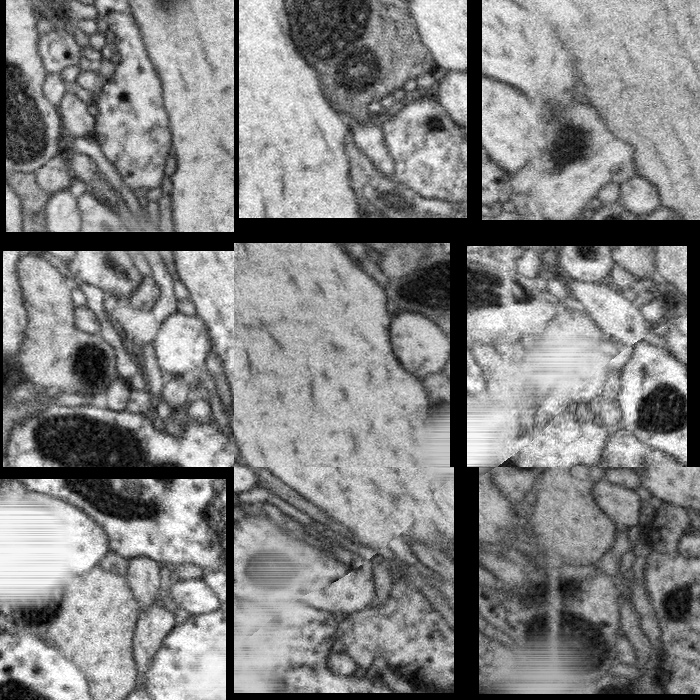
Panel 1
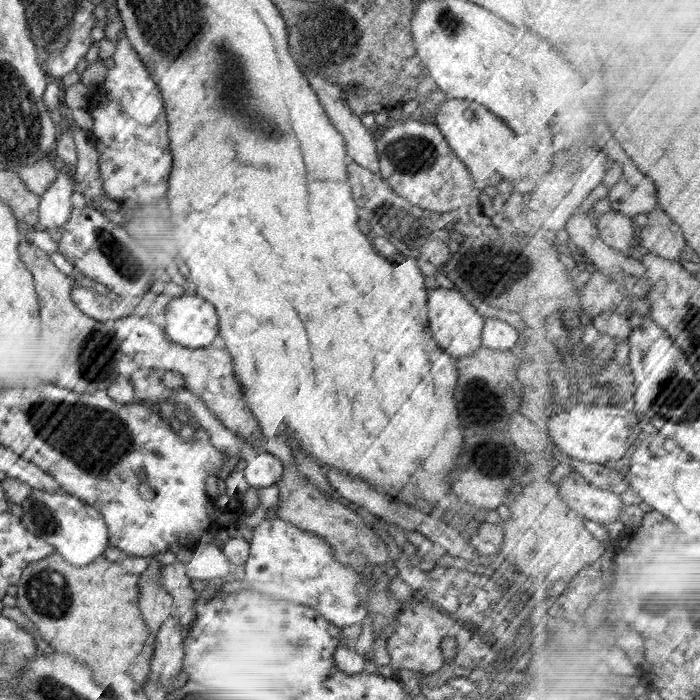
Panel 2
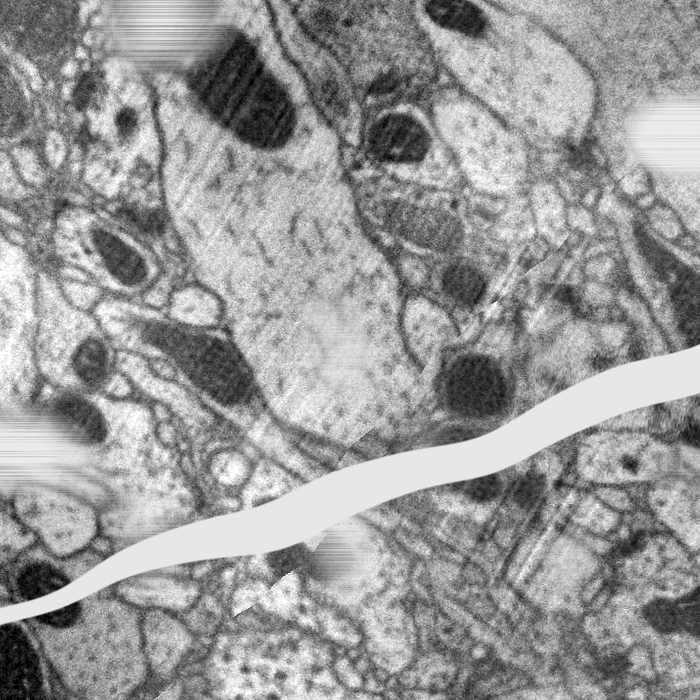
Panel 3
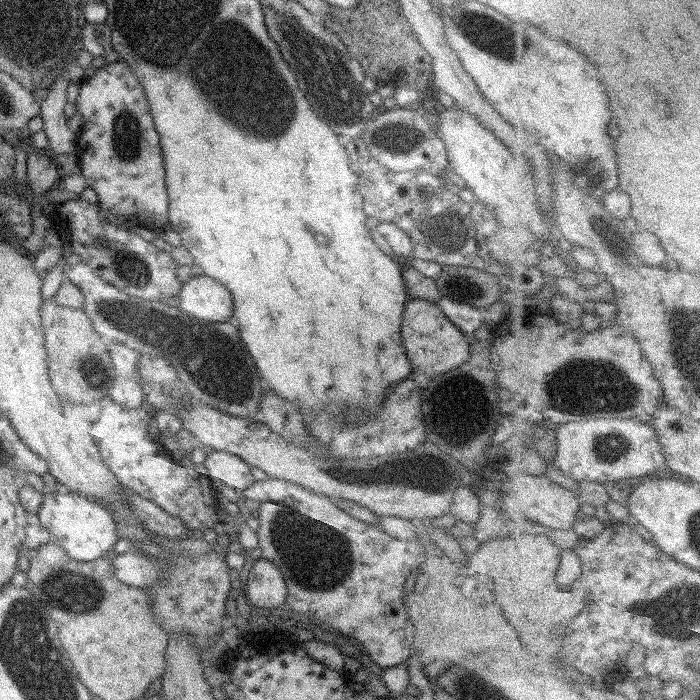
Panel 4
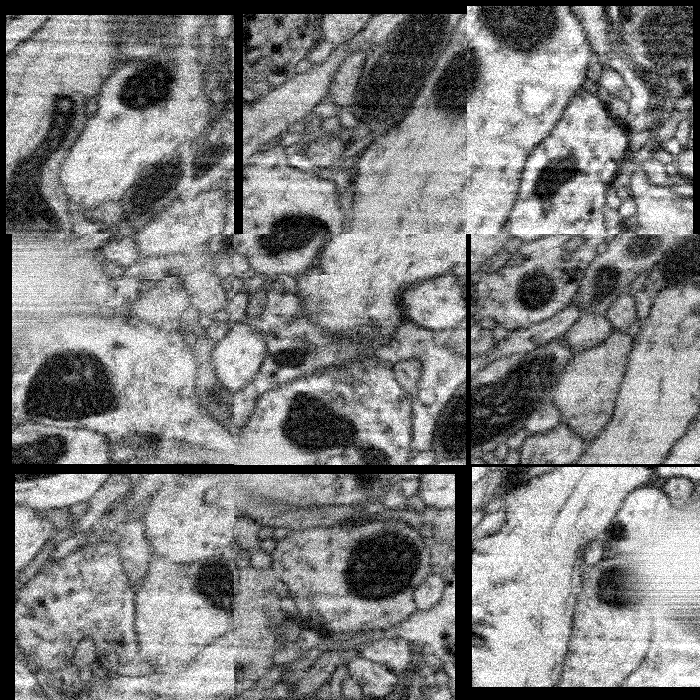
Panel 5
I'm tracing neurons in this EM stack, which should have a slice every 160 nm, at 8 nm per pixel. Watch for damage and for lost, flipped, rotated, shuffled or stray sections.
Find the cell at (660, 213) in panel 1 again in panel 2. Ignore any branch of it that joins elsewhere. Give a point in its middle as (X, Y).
(662, 235)

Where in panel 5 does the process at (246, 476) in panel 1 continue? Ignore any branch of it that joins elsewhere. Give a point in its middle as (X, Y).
(441, 488)

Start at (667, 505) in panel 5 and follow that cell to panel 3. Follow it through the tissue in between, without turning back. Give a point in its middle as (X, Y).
(63, 525)

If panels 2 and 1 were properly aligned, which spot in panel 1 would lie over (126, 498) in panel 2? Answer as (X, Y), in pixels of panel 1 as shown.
(116, 508)

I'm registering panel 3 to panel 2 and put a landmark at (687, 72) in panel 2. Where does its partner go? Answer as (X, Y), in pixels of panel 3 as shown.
(663, 76)

